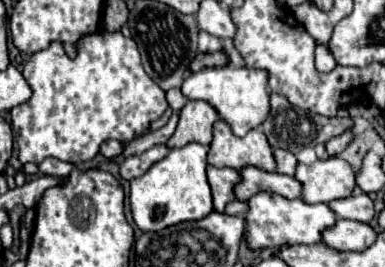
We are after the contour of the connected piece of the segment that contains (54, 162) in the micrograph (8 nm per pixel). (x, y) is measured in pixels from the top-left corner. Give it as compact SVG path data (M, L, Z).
M48 157L44 159L40 165L40 173L44 175L52 175L52 177L66 177L70 171L72 171L72 163L64 163L60 159L54 159L54 157Z

